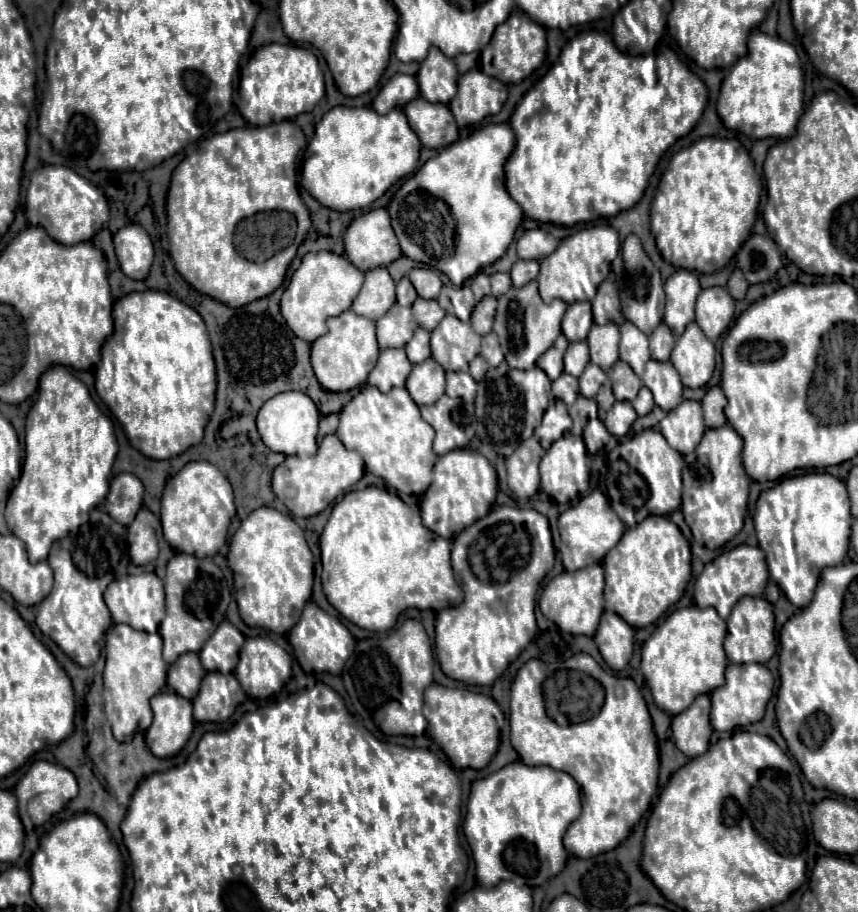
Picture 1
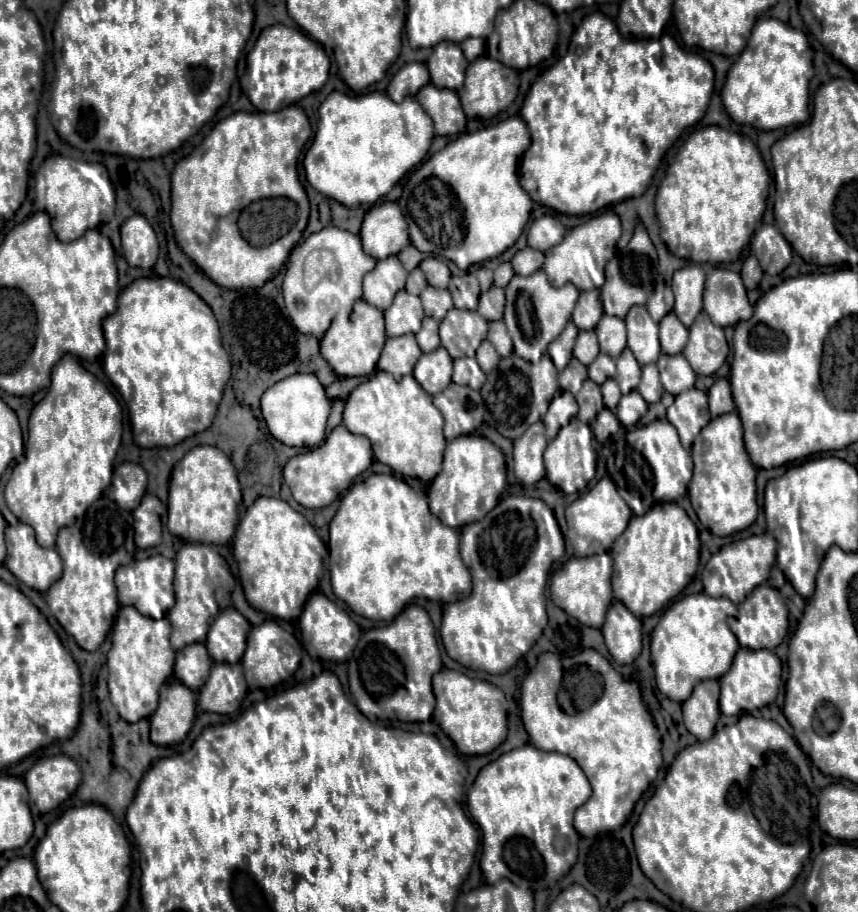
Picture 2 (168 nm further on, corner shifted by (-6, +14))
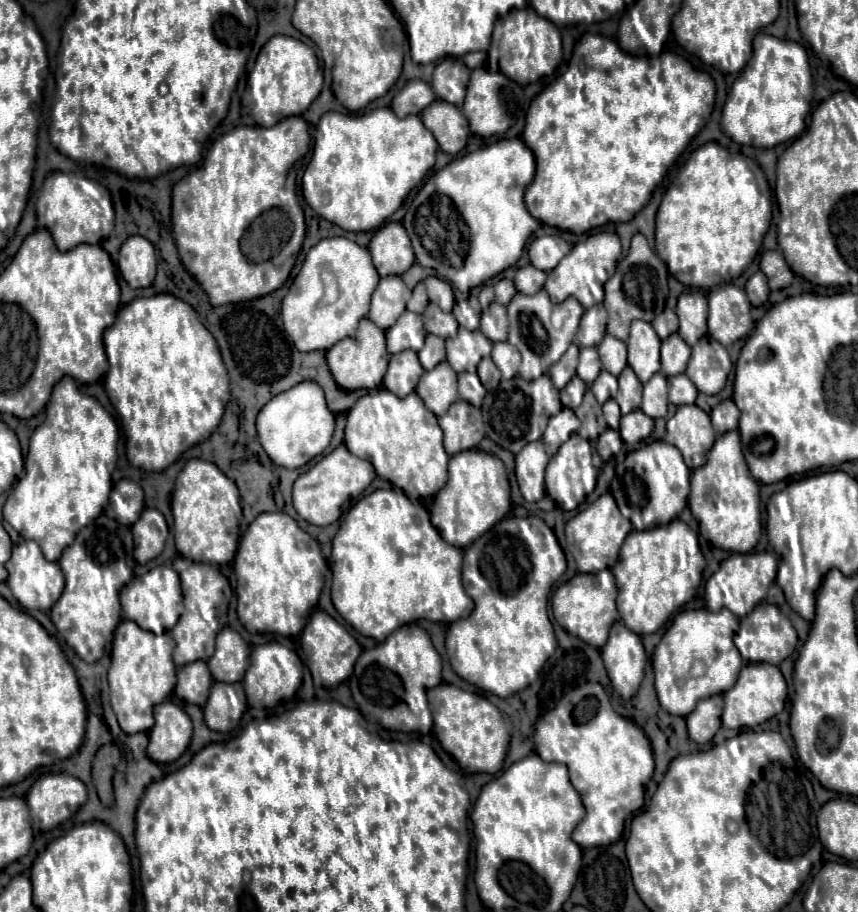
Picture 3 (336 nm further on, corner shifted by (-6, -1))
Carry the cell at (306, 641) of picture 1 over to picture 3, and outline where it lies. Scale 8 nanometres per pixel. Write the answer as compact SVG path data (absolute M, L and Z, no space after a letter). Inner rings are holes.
M317 609L305 625L301 633L301 647L307 655L307 665L313 682L318 687L335 687L345 681L351 675L353 665L361 653L361 645L347 633L347 629L321 609Z

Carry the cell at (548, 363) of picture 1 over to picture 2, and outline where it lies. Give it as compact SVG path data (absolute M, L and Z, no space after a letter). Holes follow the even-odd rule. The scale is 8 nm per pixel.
M569 322L567 328L561 332L561 336L555 338L549 344L547 352L549 352L549 356L551 356L551 360L553 360L553 364L555 364L557 370L563 370L569 364L569 360L573 356L573 346L575 346L577 334L579 334L579 330L575 328L573 322Z

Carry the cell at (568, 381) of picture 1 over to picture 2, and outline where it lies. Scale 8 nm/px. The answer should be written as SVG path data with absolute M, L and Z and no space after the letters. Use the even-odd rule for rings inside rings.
M571 360L571 364L559 372L559 386L561 390L567 390L571 394L577 394L581 390L581 384L587 380L587 366L579 364L579 360Z

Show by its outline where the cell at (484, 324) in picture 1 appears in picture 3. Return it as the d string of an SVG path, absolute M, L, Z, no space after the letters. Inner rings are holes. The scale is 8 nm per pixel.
M491 303L489 309L485 309L481 315L481 327L479 329L493 343L505 341L507 339L507 307L503 307L499 303Z

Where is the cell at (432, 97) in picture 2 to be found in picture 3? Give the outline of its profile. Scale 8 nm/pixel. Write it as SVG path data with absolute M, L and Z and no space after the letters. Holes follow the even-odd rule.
M435 101L423 109L421 121L435 135L441 151L455 155L467 145L467 119L463 117L459 107Z

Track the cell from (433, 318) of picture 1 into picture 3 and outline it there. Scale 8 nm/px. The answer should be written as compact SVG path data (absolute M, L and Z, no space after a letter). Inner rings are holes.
M429 303L427 309L423 311L423 323L425 323L427 333L443 337L443 339L453 337L457 333L457 327L459 327L457 321L455 321L455 317L453 317L453 313L443 311L435 303Z

